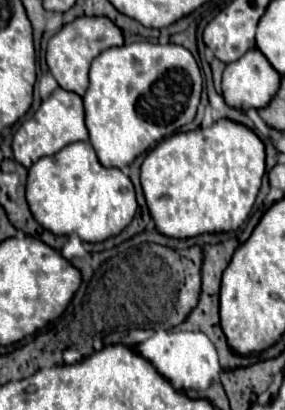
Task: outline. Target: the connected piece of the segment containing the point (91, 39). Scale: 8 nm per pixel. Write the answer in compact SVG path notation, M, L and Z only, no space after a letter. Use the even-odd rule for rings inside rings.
M78 16L74 22L62 26L60 32L56 32L46 48L46 64L54 80L60 88L76 92L78 96L84 96L88 88L88 68L90 62L104 50L122 46L124 36L122 30L106 16Z

